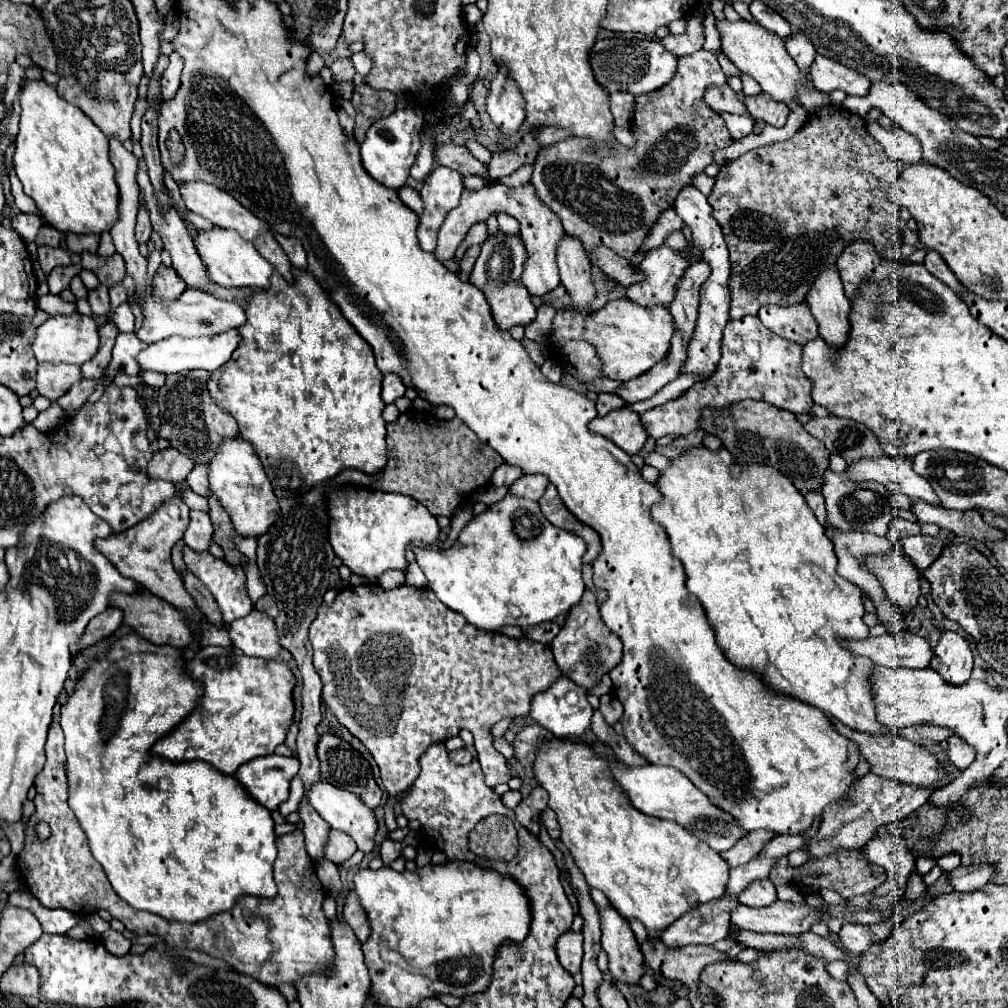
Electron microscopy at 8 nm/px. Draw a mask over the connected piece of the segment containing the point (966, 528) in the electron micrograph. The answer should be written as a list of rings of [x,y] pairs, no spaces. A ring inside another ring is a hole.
[[[911,500],[911,514],[915,516],[915,520],[917,520],[919,524],[933,522],[933,524],[937,524],[939,528],[947,528],[949,532],[953,532],[953,534],[957,534],[957,536],[961,536],[961,538],[975,538],[975,540],[979,540],[979,542],[983,542],[983,540],[1001,540],[1001,538],[1003,538],[1003,536],[999,534],[999,530],[989,528],[989,526],[981,520],[981,514],[975,512],[975,510],[967,510],[967,512],[945,510],[945,508],[941,508],[941,506],[931,506],[931,504],[923,502],[923,500]]]

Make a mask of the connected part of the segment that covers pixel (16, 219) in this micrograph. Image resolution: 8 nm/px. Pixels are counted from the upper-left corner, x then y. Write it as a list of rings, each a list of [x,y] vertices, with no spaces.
[[[23,212],[15,214],[11,220],[13,220],[13,230],[17,230],[17,234],[27,242],[35,240],[35,236],[43,224],[37,214],[23,214]]]

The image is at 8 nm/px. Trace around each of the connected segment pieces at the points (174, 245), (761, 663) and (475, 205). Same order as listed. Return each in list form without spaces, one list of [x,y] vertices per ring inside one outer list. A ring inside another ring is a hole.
[[[139,158],[139,168],[137,168],[137,178],[135,178],[135,180],[137,180],[139,192],[141,192],[141,196],[139,196],[139,206],[145,206],[145,210],[149,212],[153,230],[161,236],[163,248],[169,250],[169,254],[171,254],[171,258],[173,258],[173,268],[177,270],[177,274],[181,274],[181,278],[187,282],[189,288],[205,288],[205,284],[209,282],[209,278],[207,278],[207,274],[205,274],[205,270],[203,270],[201,258],[199,258],[195,246],[193,246],[193,240],[191,240],[191,236],[189,236],[189,232],[187,232],[187,226],[185,226],[185,222],[179,218],[179,214],[177,214],[175,208],[167,208],[167,210],[165,210],[165,208],[159,206],[159,202],[157,202],[157,198],[155,198],[155,188],[153,188],[153,184],[151,184],[149,176],[147,176],[147,168],[145,168],[145,160],[143,160],[143,158]]]
[[[701,444],[701,446],[693,446],[693,448],[685,450],[679,458],[673,458],[669,468],[665,468],[659,474],[657,488],[663,498],[659,504],[651,506],[651,516],[655,522],[659,522],[665,528],[665,532],[671,540],[673,554],[683,562],[683,568],[687,572],[687,590],[701,600],[709,622],[715,628],[717,642],[723,648],[723,652],[727,654],[727,658],[741,668],[749,668],[749,670],[761,674],[765,684],[769,684],[771,688],[777,688],[777,692],[783,692],[783,694],[793,696],[801,702],[807,702],[807,704],[823,710],[827,716],[841,720],[849,728],[863,730],[863,732],[885,732],[885,726],[881,726],[875,718],[875,706],[873,706],[873,698],[871,698],[869,676],[871,676],[873,664],[869,664],[867,658],[849,654],[843,646],[839,646],[839,638],[863,640],[869,636],[869,628],[863,624],[863,614],[865,614],[863,594],[855,584],[851,584],[849,580],[845,580],[837,574],[837,570],[835,570],[837,560],[835,560],[835,552],[833,552],[833,542],[825,536],[825,528],[819,524],[819,520],[815,518],[815,514],[807,506],[801,492],[793,486],[793,482],[789,482],[789,478],[785,478],[783,474],[779,474],[771,466],[735,462],[733,454],[725,446],[721,446],[719,450],[709,450],[707,446]]]
[[[491,182],[481,190],[473,190],[473,192],[465,190],[461,194],[461,204],[455,210],[451,210],[451,214],[447,214],[447,218],[439,230],[439,242],[437,242],[437,250],[435,250],[437,260],[445,262],[445,260],[453,258],[455,250],[463,242],[467,230],[473,224],[485,222],[491,214],[499,214],[499,212],[511,214],[521,224],[521,240],[527,250],[527,260],[525,260],[523,272],[521,272],[521,284],[529,290],[529,294],[535,294],[535,296],[545,296],[545,294],[553,292],[561,282],[557,262],[555,262],[555,248],[557,248],[557,242],[561,240],[561,236],[565,234],[565,230],[563,230],[557,214],[553,214],[537,198],[533,184],[523,184],[517,188],[511,188],[511,186],[505,186],[499,182]]]

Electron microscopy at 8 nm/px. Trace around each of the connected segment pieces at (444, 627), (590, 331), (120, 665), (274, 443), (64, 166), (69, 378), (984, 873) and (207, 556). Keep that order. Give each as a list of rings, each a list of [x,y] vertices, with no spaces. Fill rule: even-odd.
[[[359,584],[359,586],[347,586],[347,588],[339,590],[339,594],[335,596],[333,604],[321,604],[321,608],[317,612],[317,618],[313,620],[313,624],[309,628],[309,642],[313,646],[313,666],[315,666],[317,674],[321,676],[321,682],[323,682],[323,692],[321,692],[323,702],[337,716],[339,724],[345,726],[355,738],[359,738],[361,744],[371,752],[371,756],[375,758],[375,762],[377,762],[377,766],[381,770],[381,776],[389,776],[389,778],[383,780],[383,786],[389,792],[389,796],[397,796],[399,792],[409,790],[409,786],[419,776],[419,758],[425,754],[425,750],[431,744],[445,742],[447,738],[457,736],[457,732],[461,728],[471,730],[471,734],[475,736],[475,750],[479,754],[479,764],[483,768],[485,782],[489,786],[497,786],[501,782],[509,782],[511,772],[507,768],[505,758],[493,748],[491,728],[493,728],[493,724],[497,724],[505,716],[513,716],[513,718],[515,716],[527,716],[531,698],[537,692],[547,690],[561,676],[561,670],[555,664],[549,646],[541,644],[541,642],[533,642],[529,638],[519,638],[517,640],[517,638],[509,638],[509,636],[499,634],[499,632],[479,630],[473,624],[469,624],[465,618],[461,618],[461,614],[449,610],[429,588],[423,590],[423,588],[413,588],[413,586],[407,586],[407,584],[397,586],[393,590],[383,590],[379,584]]]
[[[621,298],[607,302],[601,310],[559,310],[553,318],[553,328],[549,334],[549,348],[557,356],[561,346],[569,340],[585,340],[597,350],[601,362],[601,374],[614,380],[629,380],[645,370],[653,368],[669,348],[669,338],[673,336],[673,318],[665,306],[643,308],[635,302]]]
[[[127,634],[119,636],[117,640],[111,642],[109,650],[95,658],[89,668],[77,678],[73,692],[67,696],[67,702],[61,706],[61,728],[65,732],[65,754],[67,754],[67,776],[69,776],[69,806],[75,812],[87,840],[89,848],[95,856],[95,860],[105,868],[105,874],[113,886],[113,890],[135,910],[145,910],[159,914],[167,920],[179,920],[179,922],[201,922],[217,912],[229,910],[235,900],[243,894],[251,896],[261,896],[261,898],[275,898],[277,888],[273,882],[273,862],[275,862],[275,832],[273,832],[273,818],[271,812],[261,806],[257,800],[253,800],[235,776],[227,776],[219,770],[213,770],[211,764],[207,762],[171,762],[163,756],[151,754],[153,744],[159,740],[159,734],[171,732],[175,726],[185,720],[191,710],[199,706],[199,698],[203,696],[203,684],[193,680],[187,674],[185,660],[183,660],[183,650],[173,648],[173,646],[157,646],[137,634]]]
[[[293,268],[293,282],[287,282],[285,278],[281,278],[281,274],[275,272],[271,276],[271,288],[255,292],[251,296],[249,304],[245,306],[245,316],[247,316],[247,322],[237,328],[237,332],[241,336],[241,342],[239,342],[237,350],[233,352],[231,360],[223,366],[223,370],[211,372],[211,378],[207,380],[207,390],[209,390],[211,400],[237,420],[241,438],[255,448],[255,454],[259,456],[259,460],[265,468],[265,474],[269,476],[273,488],[285,492],[285,490],[295,490],[297,486],[301,486],[303,490],[309,490],[315,484],[321,484],[329,478],[335,478],[345,468],[365,470],[367,474],[375,474],[377,470],[383,470],[385,462],[387,462],[387,456],[385,456],[385,432],[387,430],[385,430],[385,420],[381,416],[383,406],[385,406],[385,402],[381,400],[383,374],[377,370],[375,356],[373,356],[373,350],[371,350],[369,342],[363,340],[357,330],[353,330],[353,326],[341,314],[339,306],[335,306],[335,302],[321,288],[321,284],[315,280],[315,276],[309,274],[307,270]]]
[[[43,80],[25,82],[21,92],[21,130],[15,138],[15,166],[17,176],[25,188],[25,194],[35,202],[41,216],[49,226],[61,232],[75,234],[103,234],[119,220],[119,188],[115,182],[115,168],[109,162],[107,136],[93,124],[77,106],[59,98],[55,88],[47,86]]]
[[[49,364],[37,366],[37,390],[49,400],[61,398],[75,382],[81,380],[81,368],[73,364]]]
[[[959,866],[955,870],[951,870],[947,874],[953,890],[957,892],[973,892],[981,886],[985,886],[989,882],[989,874],[991,874],[991,866]]]
[[[187,546],[183,550],[183,560],[215,596],[225,624],[253,610],[253,602],[245,588],[245,570],[241,566],[231,566],[225,560],[215,558],[211,552],[195,552]]]

